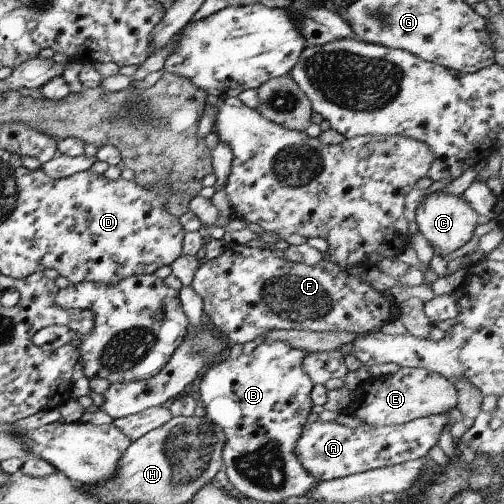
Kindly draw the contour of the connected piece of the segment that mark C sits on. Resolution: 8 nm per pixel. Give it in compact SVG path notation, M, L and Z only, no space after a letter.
M442 191L428 193L415 208L414 220L420 233L429 246L433 255L443 256L461 248L472 236L478 222L478 214L471 209L461 195L451 195Z

